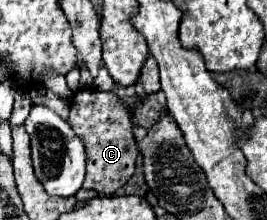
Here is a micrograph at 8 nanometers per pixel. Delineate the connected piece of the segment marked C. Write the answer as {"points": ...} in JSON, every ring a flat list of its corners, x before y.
{"points":[[80,89,70,101,68,123,86,147,84,189,94,189,98,195,112,195,132,177,134,163,138,157,128,109,120,105,120,97,116,97,114,93,104,93,98,89]]}

